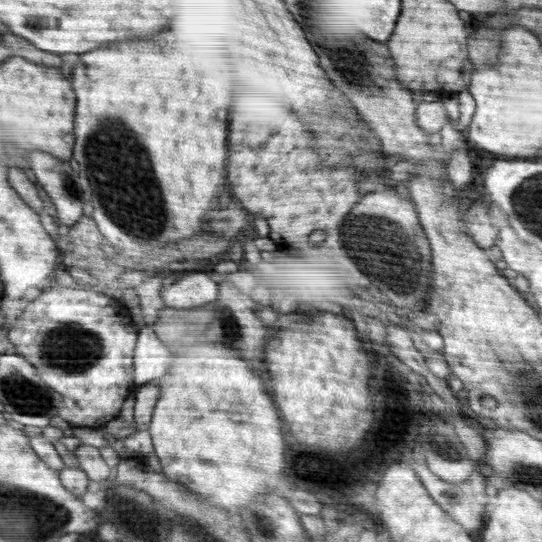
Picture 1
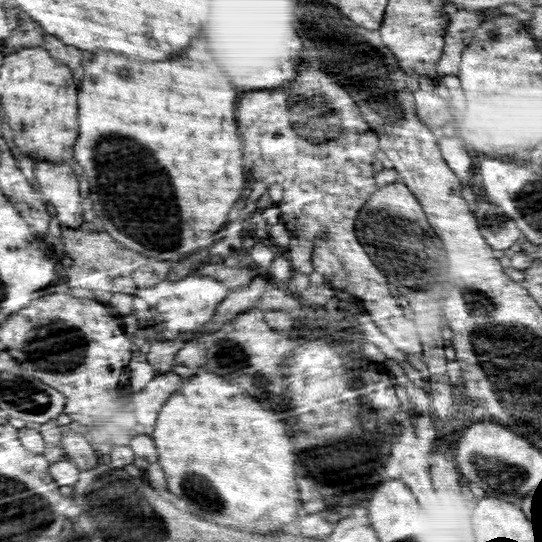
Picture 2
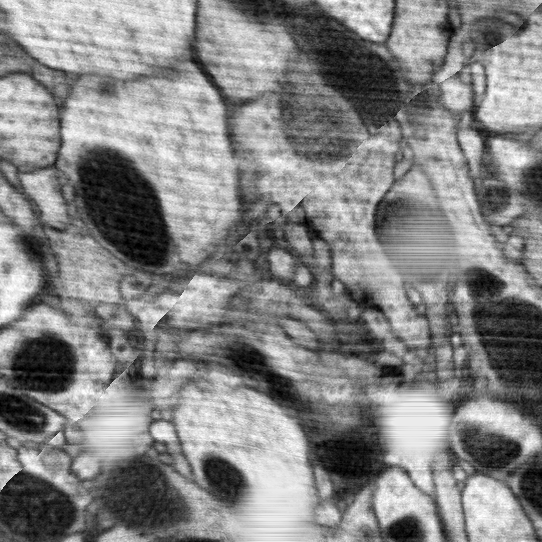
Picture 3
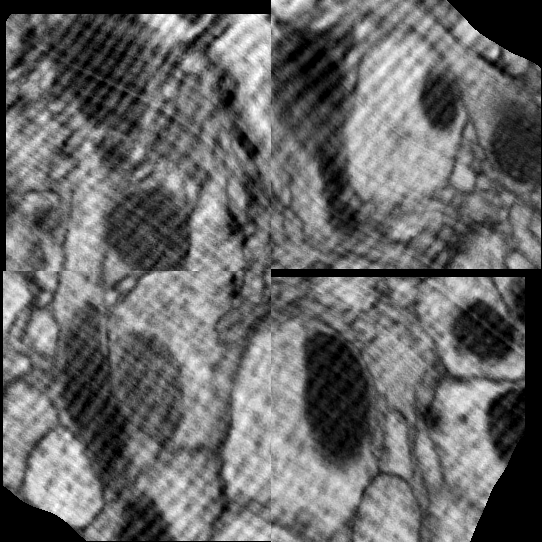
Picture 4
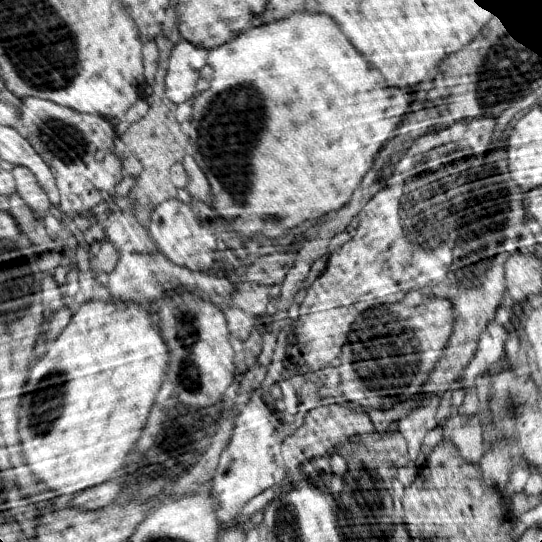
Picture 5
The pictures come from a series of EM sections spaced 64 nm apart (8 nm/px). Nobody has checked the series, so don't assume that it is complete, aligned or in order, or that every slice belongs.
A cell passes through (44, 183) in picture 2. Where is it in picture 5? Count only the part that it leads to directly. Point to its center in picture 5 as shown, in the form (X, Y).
(188, 61)

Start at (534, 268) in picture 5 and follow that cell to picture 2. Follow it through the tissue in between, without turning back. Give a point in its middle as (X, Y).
(432, 111)

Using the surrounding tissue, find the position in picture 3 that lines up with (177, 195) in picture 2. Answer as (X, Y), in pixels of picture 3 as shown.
(162, 210)

